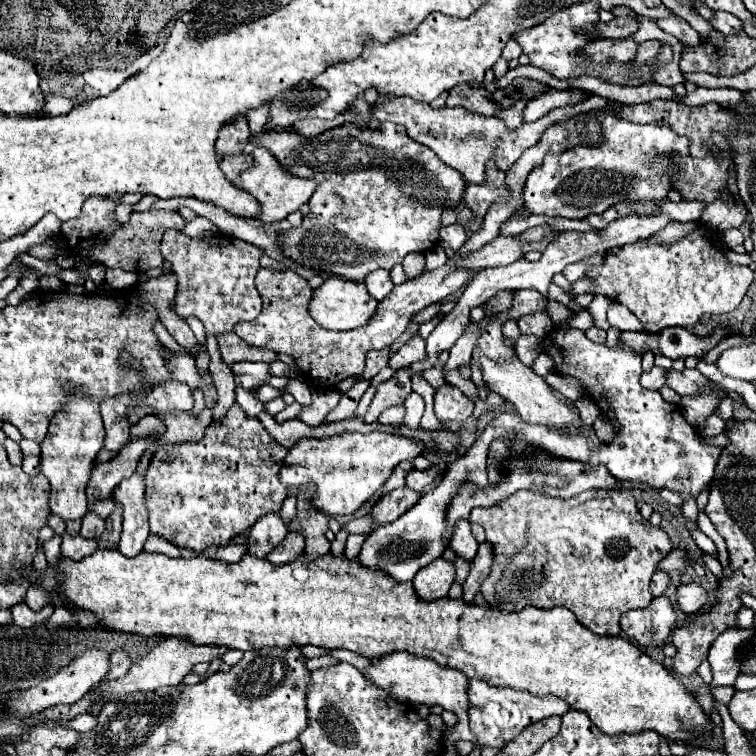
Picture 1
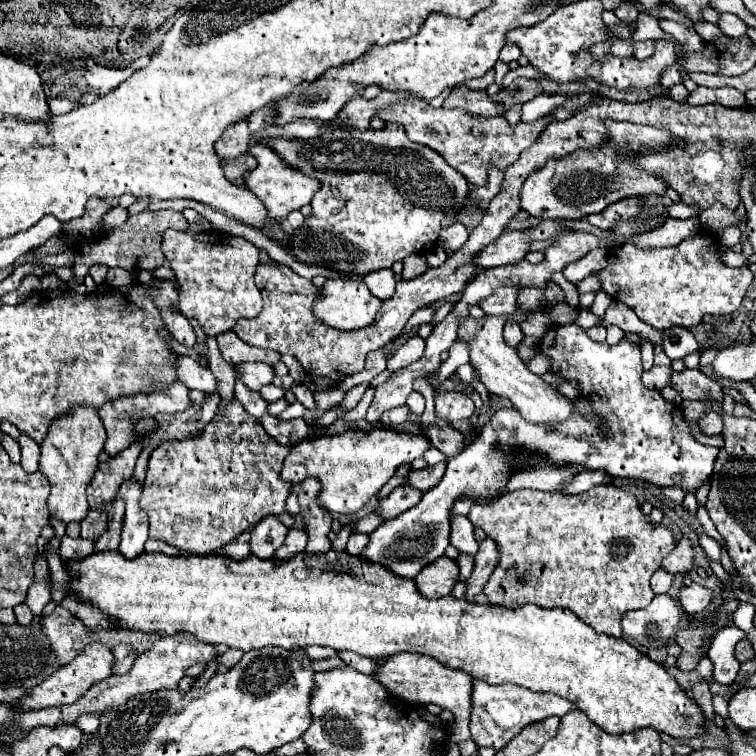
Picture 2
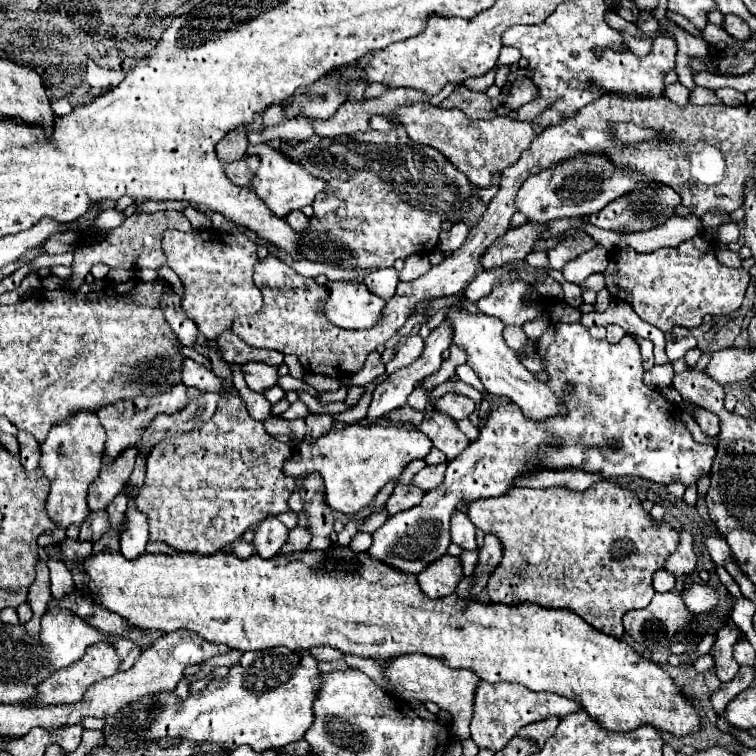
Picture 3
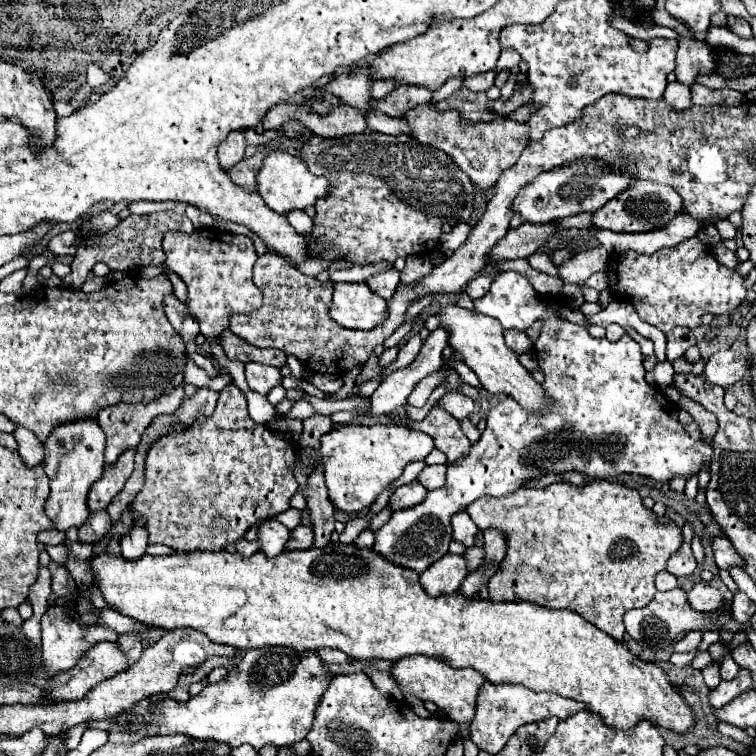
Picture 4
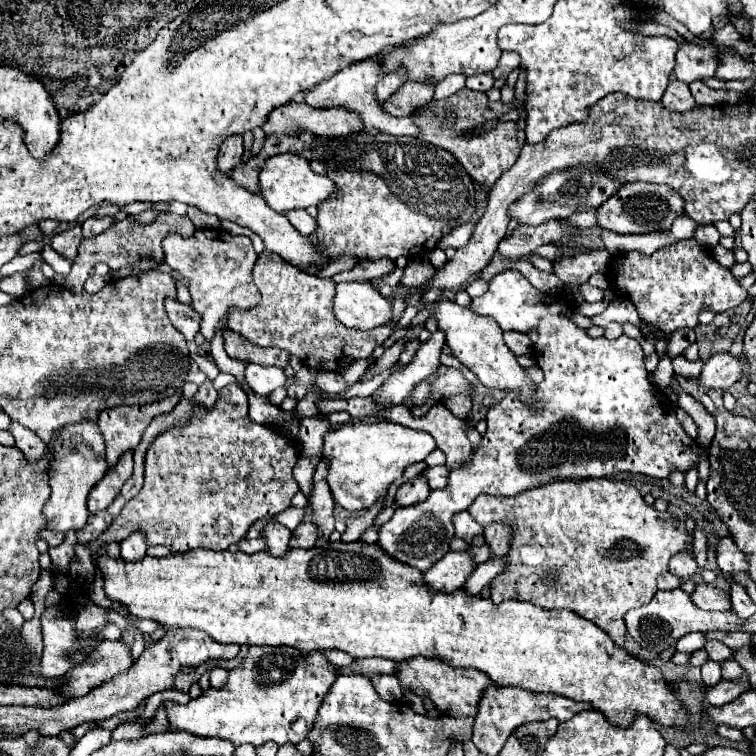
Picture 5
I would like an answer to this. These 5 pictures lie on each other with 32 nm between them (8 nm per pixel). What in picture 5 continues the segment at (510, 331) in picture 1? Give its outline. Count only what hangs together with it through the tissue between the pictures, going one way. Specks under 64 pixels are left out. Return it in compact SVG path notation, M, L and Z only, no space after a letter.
M504 332L504 342L506 346L516 354L532 354L532 340L528 338L528 334L520 334L520 332Z

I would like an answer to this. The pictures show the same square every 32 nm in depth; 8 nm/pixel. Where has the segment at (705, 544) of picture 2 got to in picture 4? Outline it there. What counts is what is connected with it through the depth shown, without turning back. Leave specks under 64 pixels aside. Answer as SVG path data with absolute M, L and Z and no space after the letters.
M714 538L712 550L714 550L714 560L716 560L718 568L722 568L722 570L730 570L732 566L738 566L738 568L746 566L744 558L736 552L736 548L732 546L732 542L728 538Z

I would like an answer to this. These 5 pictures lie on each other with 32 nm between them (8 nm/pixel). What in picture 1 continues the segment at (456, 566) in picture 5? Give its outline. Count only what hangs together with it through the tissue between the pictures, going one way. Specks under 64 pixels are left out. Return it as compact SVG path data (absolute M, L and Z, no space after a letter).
M438 558L432 564L424 566L412 580L414 590L424 600L438 600L448 596L450 586L456 580L456 568L452 562Z

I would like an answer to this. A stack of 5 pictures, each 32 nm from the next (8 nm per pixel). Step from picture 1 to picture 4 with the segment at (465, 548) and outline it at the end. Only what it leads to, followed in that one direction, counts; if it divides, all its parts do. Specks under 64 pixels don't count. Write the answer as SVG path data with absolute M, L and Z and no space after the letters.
M456 512L456 516L452 516L452 528L454 528L454 534L452 534L454 540L464 542L466 548L474 546L474 536L480 532L480 528L476 528L468 512Z

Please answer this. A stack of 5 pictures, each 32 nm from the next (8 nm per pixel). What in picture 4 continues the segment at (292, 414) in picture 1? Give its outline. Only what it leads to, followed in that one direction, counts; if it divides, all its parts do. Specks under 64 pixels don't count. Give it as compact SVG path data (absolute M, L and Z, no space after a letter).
M302 400L302 402L296 402L296 404L292 406L291 410L286 414L286 417L304 420L313 414L315 414L315 411L314 408L312 408L312 404L310 404L308 400Z

